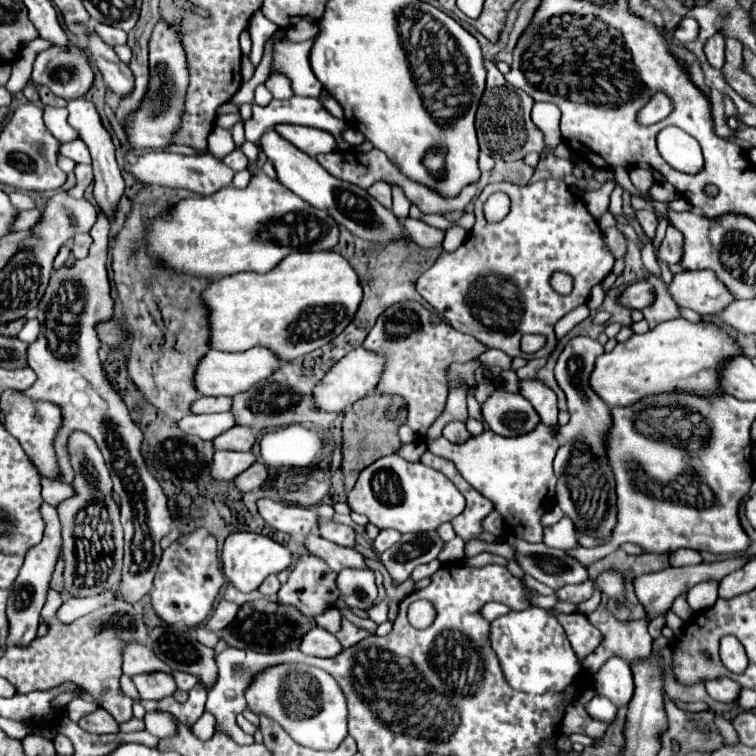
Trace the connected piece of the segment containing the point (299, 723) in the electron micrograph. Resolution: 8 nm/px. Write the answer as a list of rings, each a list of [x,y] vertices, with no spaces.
[[[281,663],[263,669],[253,685],[245,691],[247,707],[255,715],[265,715],[277,721],[293,741],[317,751],[333,751],[347,737],[347,701],[337,681],[319,667],[305,663]]]

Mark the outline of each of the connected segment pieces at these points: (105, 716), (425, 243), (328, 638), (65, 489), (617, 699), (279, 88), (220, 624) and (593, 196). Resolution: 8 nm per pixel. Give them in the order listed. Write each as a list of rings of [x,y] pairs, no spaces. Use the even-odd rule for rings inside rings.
[[[95,709],[93,713],[85,715],[79,721],[79,727],[85,729],[85,731],[89,731],[89,733],[97,733],[97,735],[117,733],[119,731],[119,723],[105,709]]]
[[[409,216],[403,219],[404,226],[409,229],[411,237],[421,245],[421,247],[433,247],[433,245],[441,245],[443,243],[443,237],[445,237],[445,231],[441,229],[435,229],[435,227],[429,227],[425,225],[423,221],[417,221]]]
[[[315,627],[303,637],[299,649],[313,657],[335,657],[343,651],[343,645],[339,643],[339,639],[333,633],[321,627]]]
[[[41,474],[40,477],[42,486],[41,495],[48,504],[56,507],[58,503],[73,495],[74,492],[71,484],[52,481]]]
[[[611,657],[595,675],[595,687],[599,695],[609,697],[615,705],[625,705],[633,697],[633,673],[631,667],[619,659]]]
[[[267,79],[265,81],[265,87],[271,91],[271,95],[275,99],[289,99],[293,95],[287,79]]]
[[[223,599],[223,601],[217,605],[217,609],[215,609],[215,613],[211,615],[211,619],[207,621],[207,627],[209,627],[211,631],[219,633],[221,629],[225,629],[225,625],[233,623],[233,617],[237,617],[237,609],[239,609],[239,605],[229,603],[229,601]]]
[[[607,181],[605,185],[601,185],[601,189],[589,193],[589,195],[583,195],[583,201],[585,201],[589,213],[591,213],[595,219],[599,219],[599,217],[607,211],[607,207],[609,207],[609,197],[611,197],[613,187],[615,187],[615,183],[613,183],[613,181]]]

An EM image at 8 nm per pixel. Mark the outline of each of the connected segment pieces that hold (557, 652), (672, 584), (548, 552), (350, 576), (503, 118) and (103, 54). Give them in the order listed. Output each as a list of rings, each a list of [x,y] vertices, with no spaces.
[[[531,609],[531,613],[507,613],[491,623],[491,645],[501,661],[507,683],[523,693],[563,691],[571,679],[579,675],[577,655],[567,641],[559,621],[545,609]]]
[[[735,557],[735,559],[727,559],[727,561],[715,561],[715,563],[701,563],[701,565],[691,565],[691,567],[669,567],[669,569],[661,569],[661,573],[645,573],[645,577],[637,577],[633,579],[633,589],[637,599],[643,603],[645,611],[649,613],[649,617],[657,617],[661,613],[665,613],[667,609],[671,609],[671,603],[675,597],[679,597],[683,591],[689,591],[693,585],[697,585],[699,581],[707,581],[707,579],[715,579],[721,581],[725,575],[733,573],[735,569],[739,569],[741,565],[745,565],[749,561],[749,557]]]
[[[507,537],[507,543],[517,549],[517,563],[527,575],[549,585],[553,591],[563,585],[575,585],[587,579],[587,569],[569,557],[565,551],[551,549],[545,543],[527,543],[517,537]]]
[[[341,569],[337,573],[337,587],[341,589],[341,601],[349,607],[369,609],[377,597],[375,575],[371,569]]]
[[[485,61],[485,67],[487,67],[487,87],[481,97],[477,109],[477,121],[475,121],[481,151],[501,161],[519,161],[531,151],[543,153],[545,151],[543,133],[531,121],[533,99],[525,91],[509,85],[503,73],[495,67],[495,63]]]
[[[91,31],[87,37],[87,53],[91,57],[91,63],[101,71],[107,87],[115,91],[117,95],[127,95],[133,89],[133,73],[131,69],[115,55],[113,47],[105,45],[101,37]]]

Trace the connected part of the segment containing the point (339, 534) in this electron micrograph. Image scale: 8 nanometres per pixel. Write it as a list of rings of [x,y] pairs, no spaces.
[[[319,519],[317,529],[319,529],[321,537],[325,537],[325,539],[337,543],[337,545],[343,545],[343,547],[353,547],[355,545],[355,531],[349,525],[333,523],[329,519]]]

